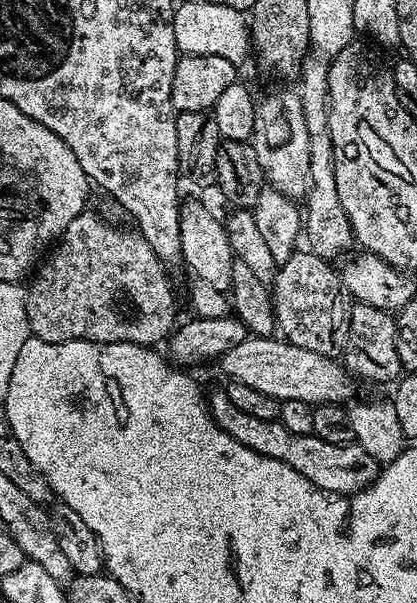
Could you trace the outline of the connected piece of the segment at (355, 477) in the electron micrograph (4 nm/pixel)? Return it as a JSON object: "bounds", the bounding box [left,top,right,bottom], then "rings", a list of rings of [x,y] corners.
{"bounds":[209,389,380,496],"rings":[[[223,389],[213,392],[212,395],[210,392],[209,406],[211,408],[211,416],[215,418],[215,424],[225,433],[232,435],[237,441],[241,441],[241,445],[245,445],[265,457],[273,457],[273,461],[281,461],[285,465],[289,465],[289,469],[297,469],[297,473],[301,473],[301,477],[305,477],[310,483],[317,485],[330,496],[354,495],[356,491],[361,491],[363,488],[368,487],[379,476],[380,463],[374,460],[369,453],[365,453],[365,449],[357,442],[347,443],[342,447],[341,445],[333,445],[333,441],[325,441],[313,433],[310,435],[289,433],[289,429],[285,429],[285,425],[281,422],[258,419],[241,409],[237,409],[237,405],[233,405],[233,401],[227,396],[226,390]]]}

